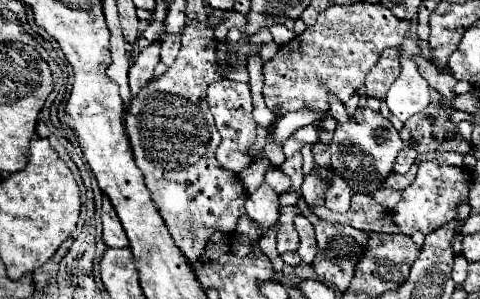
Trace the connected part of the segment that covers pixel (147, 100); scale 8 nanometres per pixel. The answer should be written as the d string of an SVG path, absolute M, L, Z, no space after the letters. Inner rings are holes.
M191 22L183 28L181 50L175 62L167 68L165 74L155 76L135 98L131 98L129 110L125 114L125 130L129 136L129 144L133 148L135 162L145 176L145 184L151 192L151 198L165 220L169 234L173 236L177 248L187 256L189 262L195 262L201 256L203 246L209 238L219 232L233 232L237 228L239 218L245 214L247 190L241 186L241 180L231 170L219 166L215 158L215 148L219 146L219 132L213 122L213 114L207 108L207 88L217 82L221 76L217 74L217 40L213 38L213 30L205 24Z

